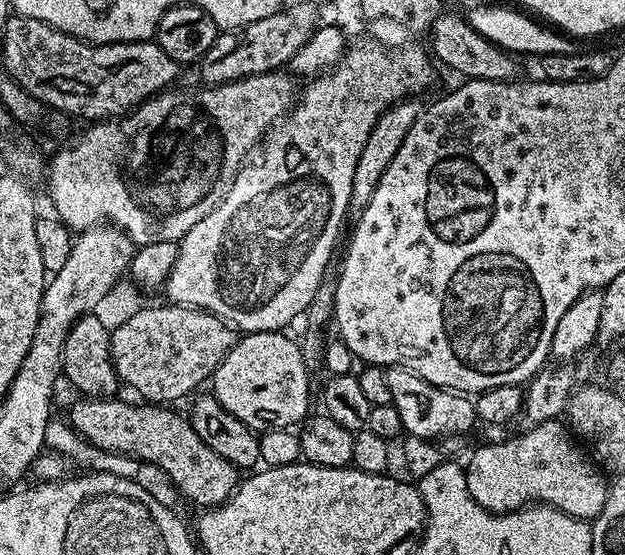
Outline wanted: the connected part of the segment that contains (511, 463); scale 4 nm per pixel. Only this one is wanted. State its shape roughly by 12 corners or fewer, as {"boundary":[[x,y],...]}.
{"boundary":[[565,422],[475,449],[472,497],[573,519],[604,509],[607,476]]}

